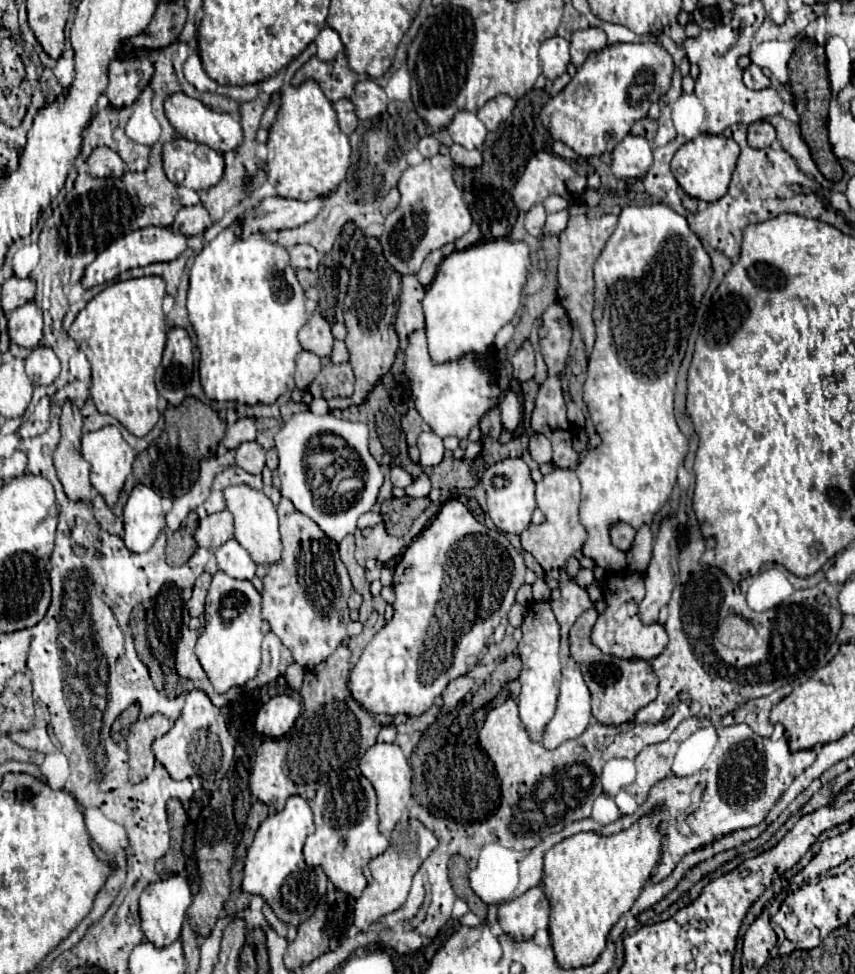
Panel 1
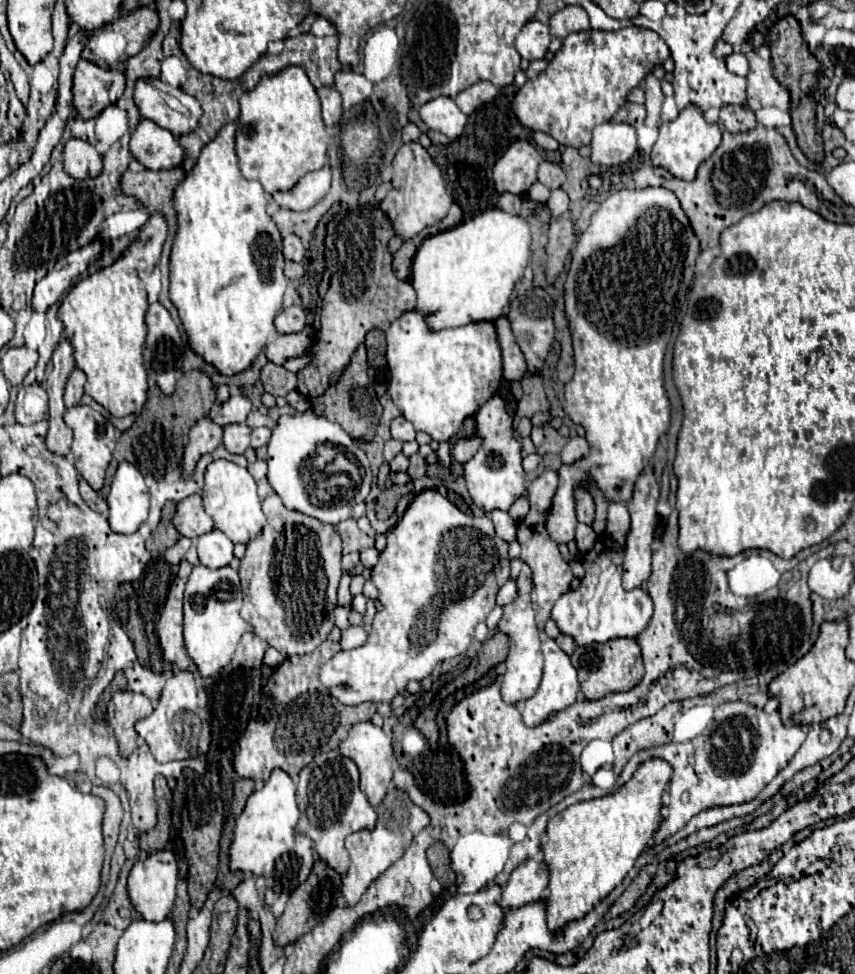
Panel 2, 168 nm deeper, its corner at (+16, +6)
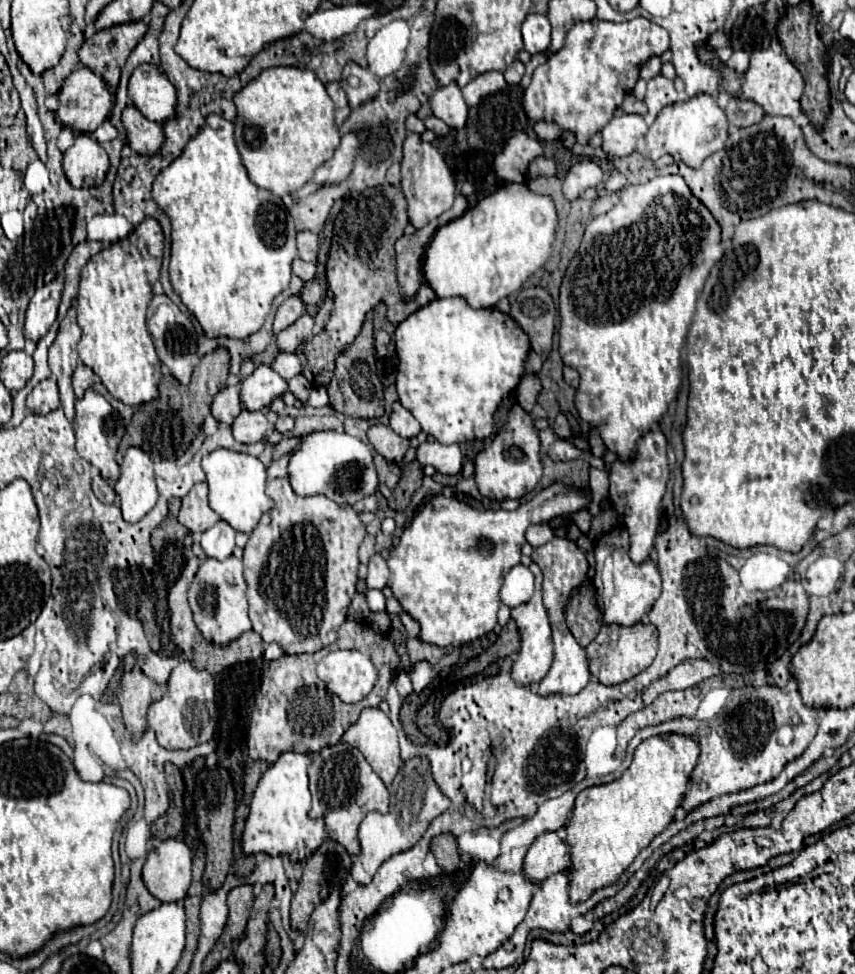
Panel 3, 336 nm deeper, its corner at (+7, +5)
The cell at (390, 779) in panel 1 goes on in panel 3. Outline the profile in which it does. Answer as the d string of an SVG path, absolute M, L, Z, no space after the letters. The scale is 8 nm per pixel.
M363 708L359 720L345 730L341 740L359 748L381 780L391 784L403 760L399 758L397 730L381 708Z

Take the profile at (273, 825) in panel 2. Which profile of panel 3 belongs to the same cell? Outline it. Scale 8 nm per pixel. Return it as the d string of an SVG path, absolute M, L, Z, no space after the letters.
M283 752L275 764L271 764L253 794L249 804L249 816L243 830L243 850L245 854L267 852L271 856L289 854L297 860L305 860L313 850L317 850L325 838L325 826L321 818L309 818L311 794L307 768L311 754Z

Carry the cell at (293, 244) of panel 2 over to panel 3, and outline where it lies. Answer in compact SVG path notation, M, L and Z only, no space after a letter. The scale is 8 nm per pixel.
M305 230L297 234L297 250L299 250L299 258L307 260L307 262L317 262L317 252L319 252L319 236Z

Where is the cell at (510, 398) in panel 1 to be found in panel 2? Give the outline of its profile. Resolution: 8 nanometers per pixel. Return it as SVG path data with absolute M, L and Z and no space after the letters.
M494 395L488 399L476 413L476 435L482 437L482 447L478 453L464 465L464 479L468 493L476 507L484 509L486 513L500 509L508 511L512 503L524 495L526 479L522 471L522 457L520 457L520 443L512 435L512 417L506 413L506 403Z

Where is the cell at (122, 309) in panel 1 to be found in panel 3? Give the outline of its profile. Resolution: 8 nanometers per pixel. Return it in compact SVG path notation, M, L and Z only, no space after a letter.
M143 220L117 244L97 252L81 272L77 292L77 322L83 336L77 354L93 368L109 394L129 406L157 398L161 360L145 326L145 312L153 296L151 286L159 278L163 260L163 232L157 220Z

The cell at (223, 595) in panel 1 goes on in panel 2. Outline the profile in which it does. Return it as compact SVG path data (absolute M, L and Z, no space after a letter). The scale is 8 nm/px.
M204 565L192 569L184 591L184 643L202 679L216 675L234 659L236 645L246 629L246 621L240 617L240 607L242 591L238 571L232 567L208 569Z

